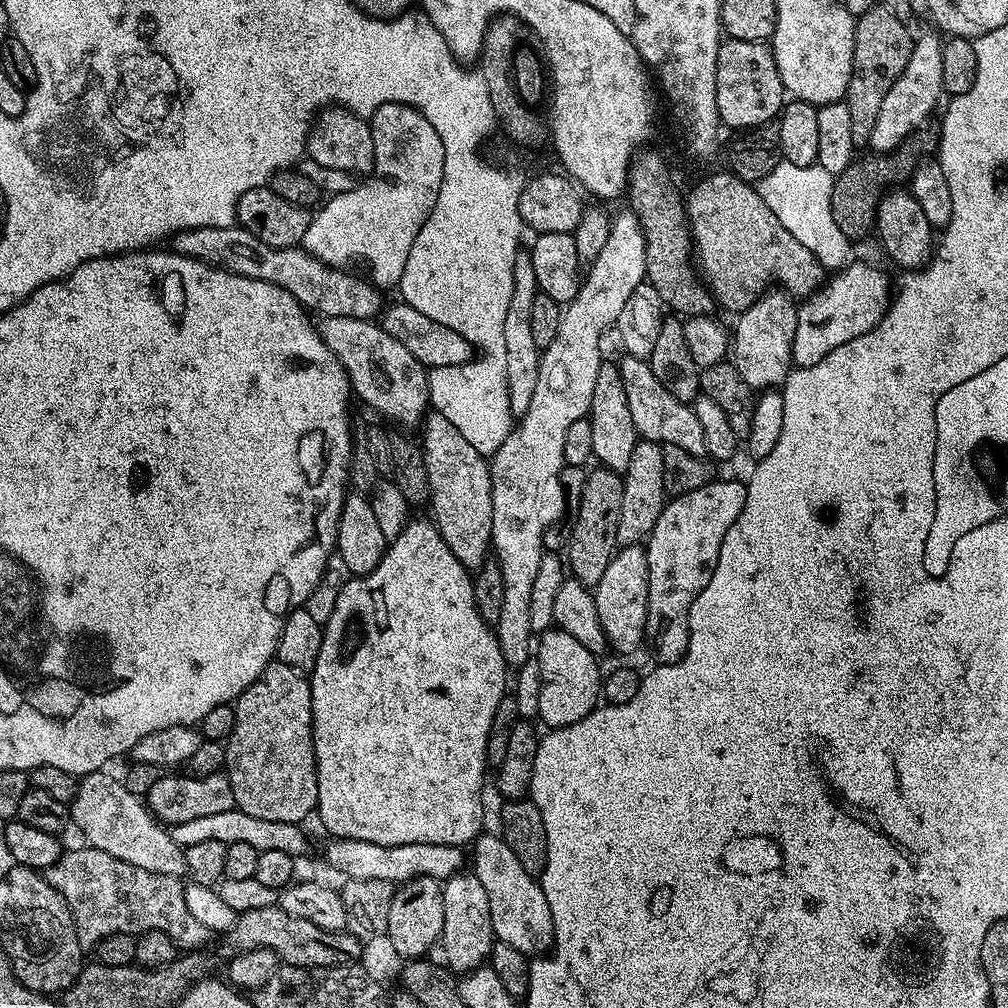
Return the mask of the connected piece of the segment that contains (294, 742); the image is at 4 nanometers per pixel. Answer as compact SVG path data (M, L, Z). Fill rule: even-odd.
M273 659L271 664L262 670L262 674L249 688L234 702L236 717L234 718L234 730L228 735L224 763L226 775L230 786L234 790L234 802L240 811L251 814L254 818L266 818L270 822L290 822L303 825L308 815L316 812L318 802L318 774L316 773L316 755L314 754L314 738L312 737L312 685L309 677L299 668L286 666L280 660Z

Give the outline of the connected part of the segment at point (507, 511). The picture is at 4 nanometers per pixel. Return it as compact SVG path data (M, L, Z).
M625 210L611 217L610 234L606 238L606 246L602 246L602 254L594 258L592 265L586 270L578 294L571 304L563 309L564 317L558 326L558 334L554 342L540 353L538 366L538 386L534 386L534 399L530 402L530 410L519 417L512 433L502 442L502 446L490 457L492 469L492 497L494 498L494 526L492 527L492 548L494 559L502 570L502 614L498 614L498 622L494 631L504 661L509 666L525 664L534 652L534 633L530 626L530 593L534 587L534 578L538 575L538 566L544 557L544 535L546 526L560 519L564 514L564 491L560 481L560 471L565 466L562 446L566 443L566 430L574 422L585 419L588 415L590 398L594 398L594 382L598 378L598 370L602 363L600 357L600 339L607 328L616 323L618 314L629 300L630 294L646 280L646 238L636 213Z

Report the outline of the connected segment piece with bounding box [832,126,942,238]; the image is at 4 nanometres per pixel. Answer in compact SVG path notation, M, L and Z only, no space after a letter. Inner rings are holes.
M925 126L913 132L895 152L867 154L868 156L853 159L844 172L835 177L832 186L834 222L838 222L842 234L856 238L866 235L867 232L871 233L876 222L876 207L880 205L880 197L884 195L886 186L911 181L920 161L925 159L926 154L935 153L932 151L935 148L937 151L941 144L939 131L935 127Z

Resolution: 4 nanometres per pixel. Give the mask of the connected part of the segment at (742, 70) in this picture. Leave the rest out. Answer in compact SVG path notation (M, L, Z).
M731 38L721 43L716 63L716 101L720 122L725 129L757 128L759 124L773 123L779 117L786 103L786 93L776 59L767 43Z

